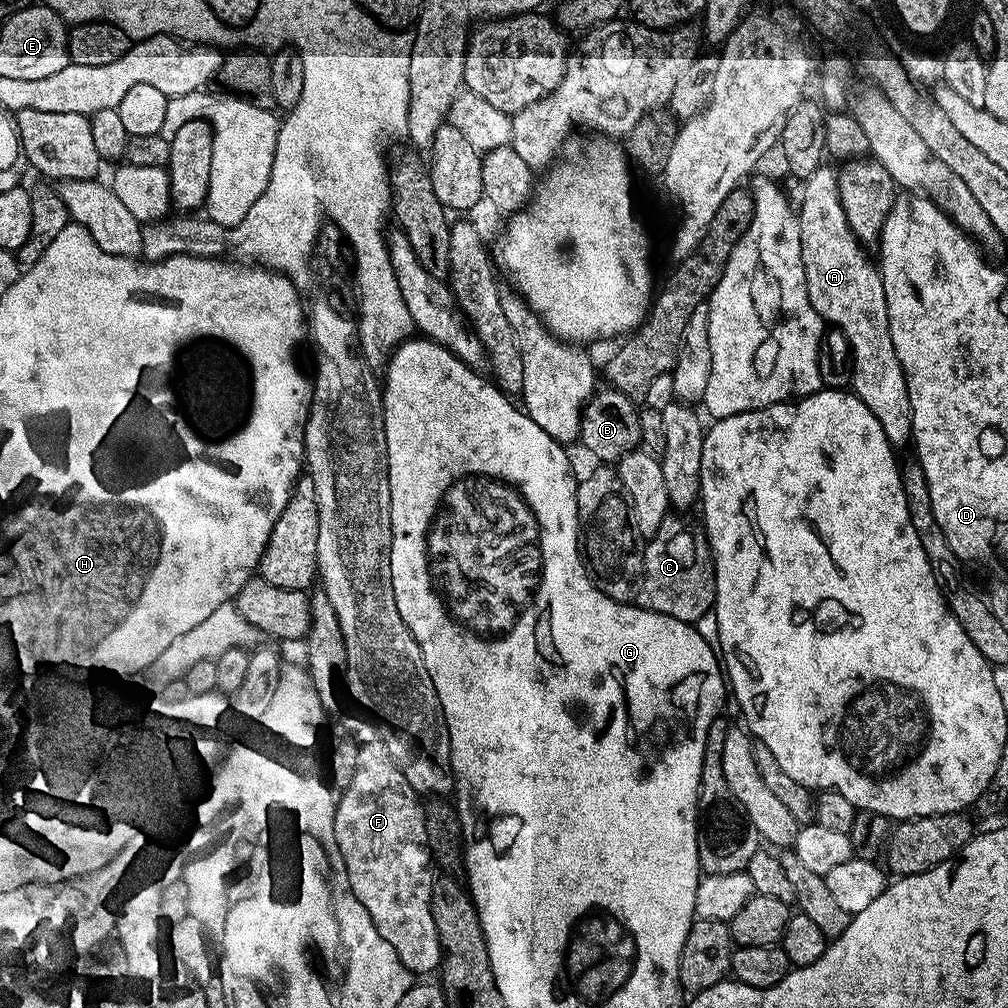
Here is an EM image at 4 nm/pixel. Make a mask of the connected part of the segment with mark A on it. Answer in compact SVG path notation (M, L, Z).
M818 167L803 185L804 197L798 204L802 266L810 306L831 327L840 329L852 354L851 391L866 402L866 410L882 422L886 438L893 446L908 444L912 438L912 411L908 387L894 342L890 338L889 312L880 269L867 256L865 245L857 240L846 222L846 212L838 194L836 172Z

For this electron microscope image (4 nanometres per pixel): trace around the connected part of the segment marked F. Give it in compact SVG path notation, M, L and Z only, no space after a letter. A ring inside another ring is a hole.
M371 739L360 744L354 782L339 793L334 818L334 838L345 858L354 898L368 905L369 911L376 916L380 931L392 941L393 948L404 957L405 964L422 969L424 974L435 973L440 967L440 946L438 930L434 930L434 918L430 914L434 861L428 852L424 804L410 782L406 782L406 774L398 770L388 747L379 739Z

